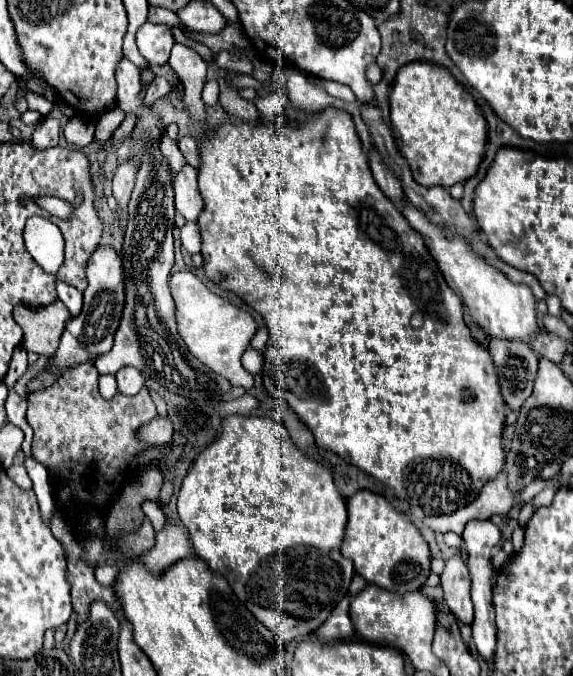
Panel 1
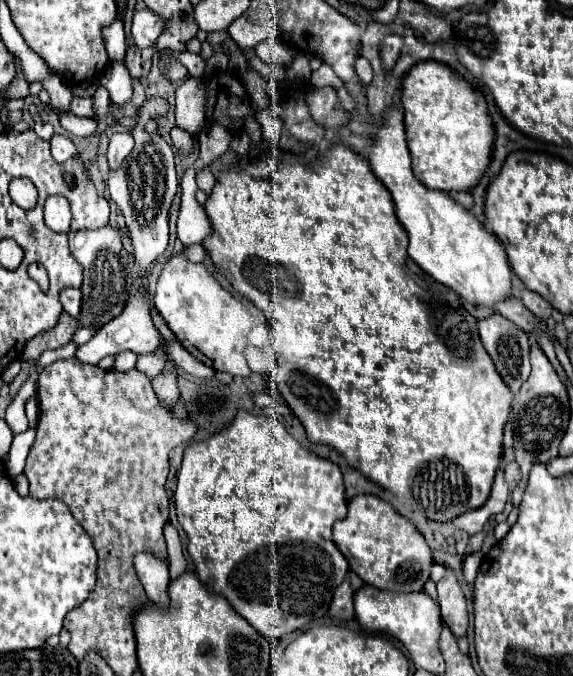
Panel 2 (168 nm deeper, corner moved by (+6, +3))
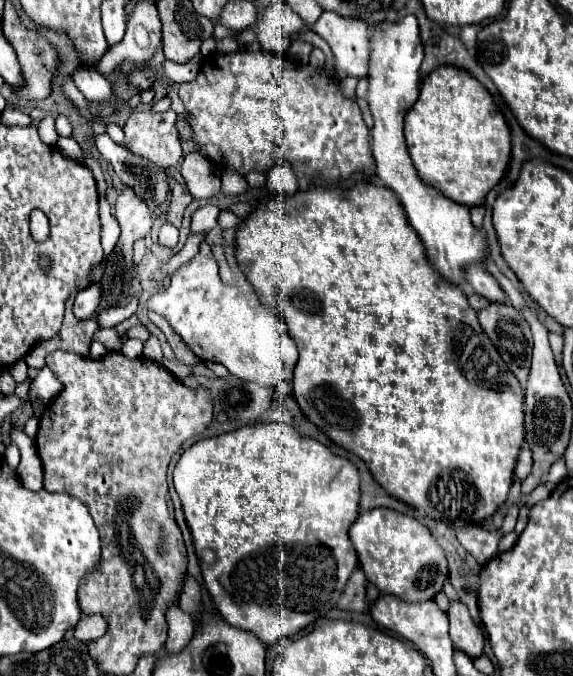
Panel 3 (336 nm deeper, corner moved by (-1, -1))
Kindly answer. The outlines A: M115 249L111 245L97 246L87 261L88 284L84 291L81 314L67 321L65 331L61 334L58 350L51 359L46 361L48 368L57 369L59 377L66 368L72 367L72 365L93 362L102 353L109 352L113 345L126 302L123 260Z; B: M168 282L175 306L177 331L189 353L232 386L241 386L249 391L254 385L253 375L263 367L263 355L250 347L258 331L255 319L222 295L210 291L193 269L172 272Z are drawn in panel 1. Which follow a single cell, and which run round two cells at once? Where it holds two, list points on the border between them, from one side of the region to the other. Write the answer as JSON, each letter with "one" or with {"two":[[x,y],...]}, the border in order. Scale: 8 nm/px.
{"A":"one","B":{"two":[[249,346],[241,355],[241,363],[253,374]]}}

